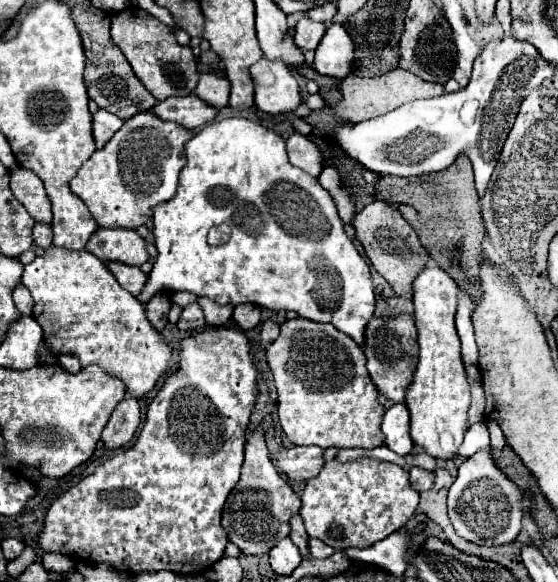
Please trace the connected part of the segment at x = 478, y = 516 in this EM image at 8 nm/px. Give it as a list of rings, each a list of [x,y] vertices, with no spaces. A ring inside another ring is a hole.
[[[485,448],[461,464],[459,476],[451,486],[449,520],[457,534],[469,542],[481,542],[485,546],[509,544],[521,532],[523,512],[519,508],[519,494],[519,488],[495,468],[489,448]]]

